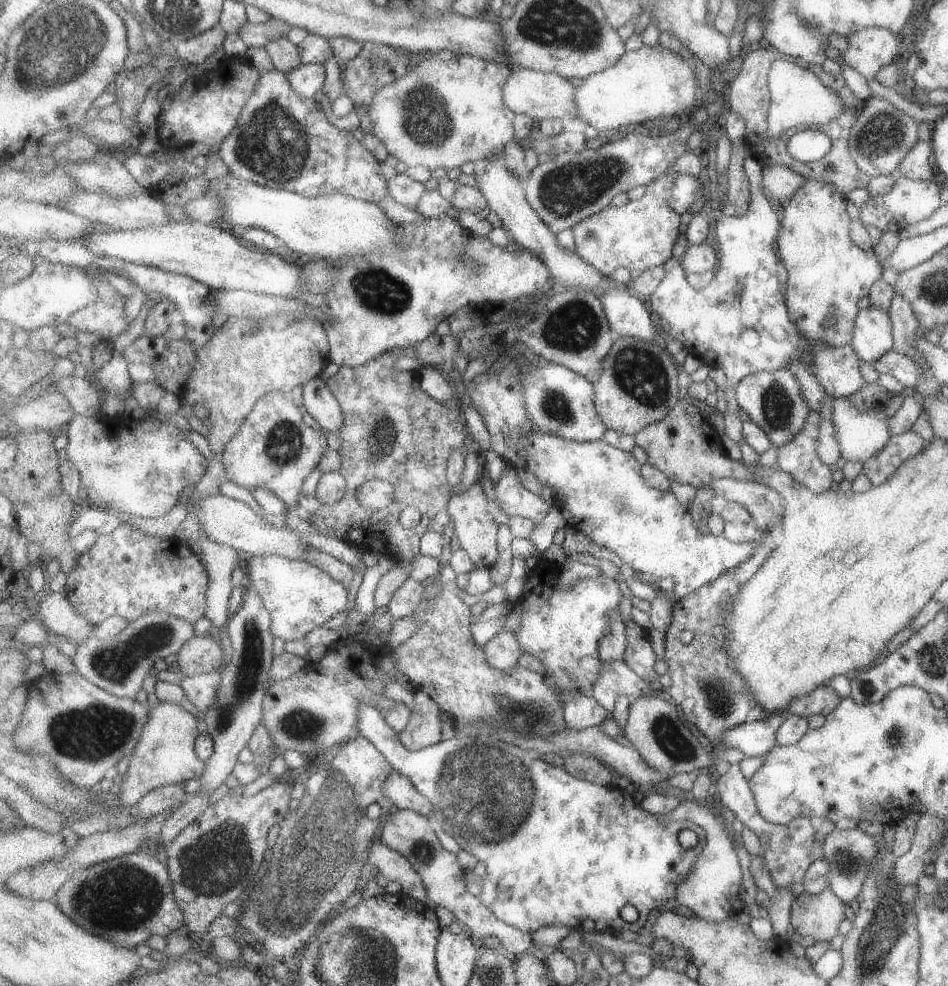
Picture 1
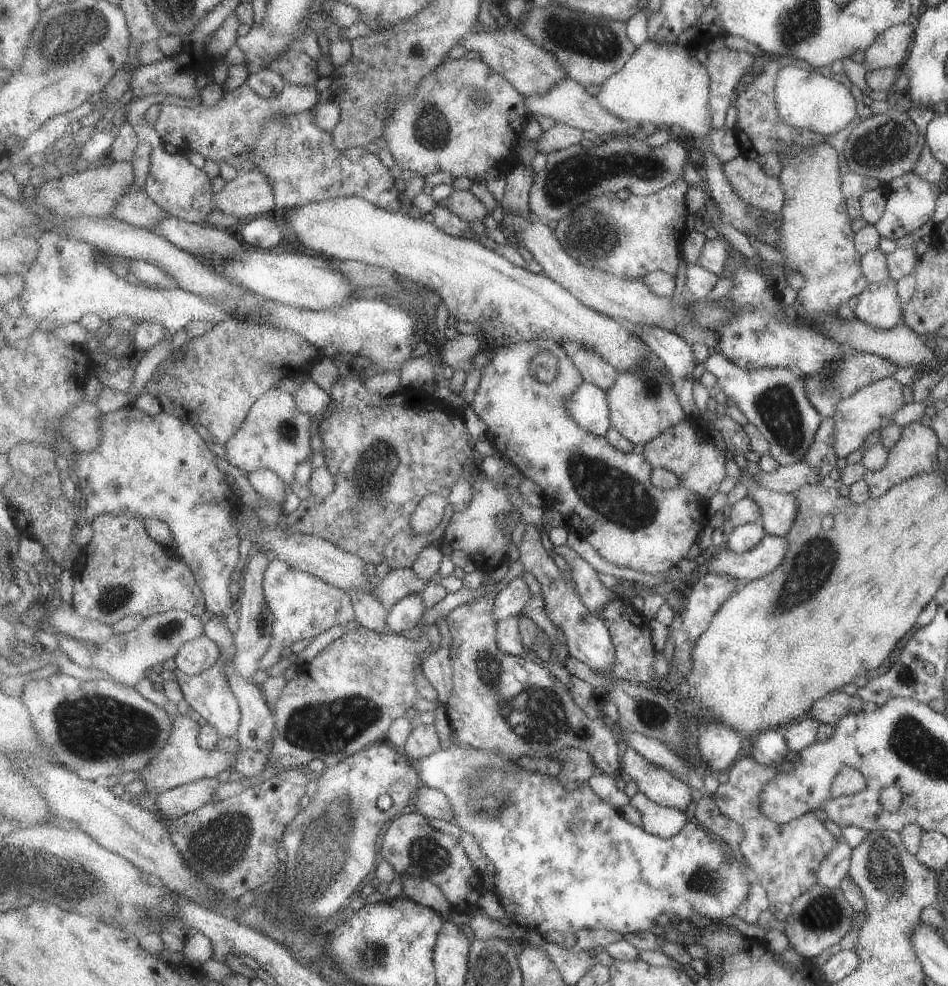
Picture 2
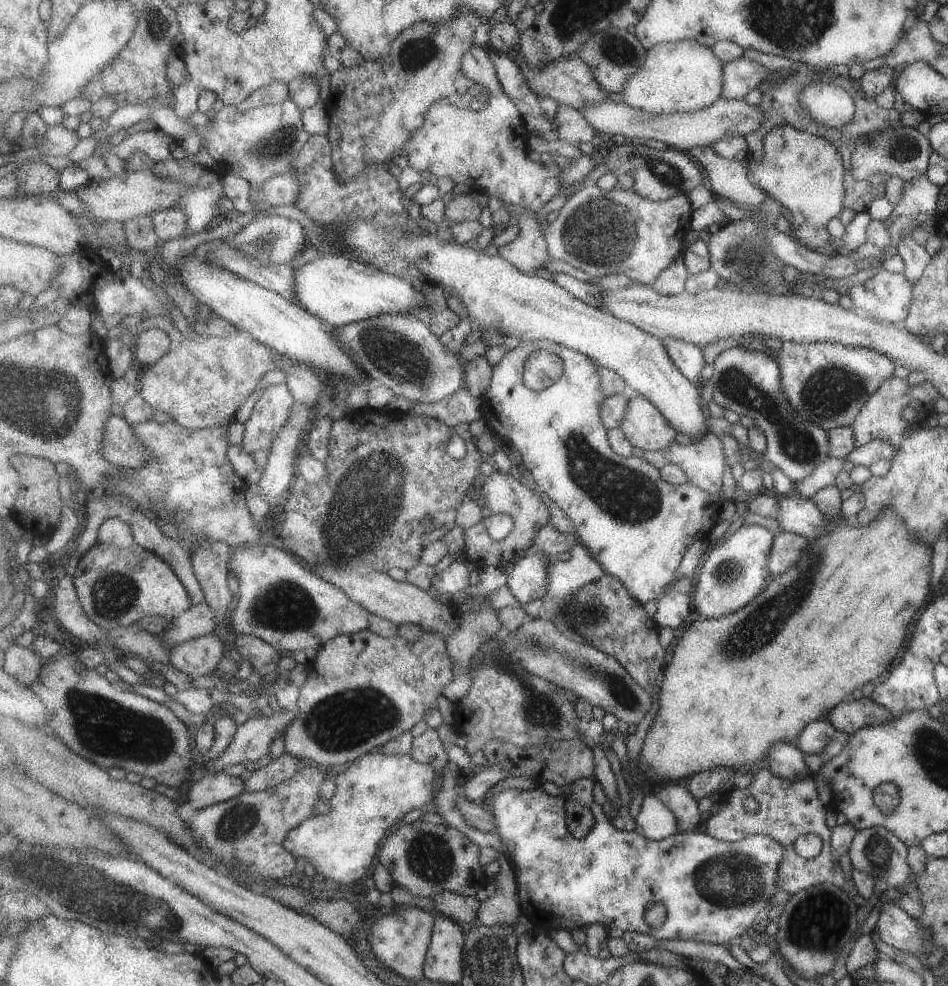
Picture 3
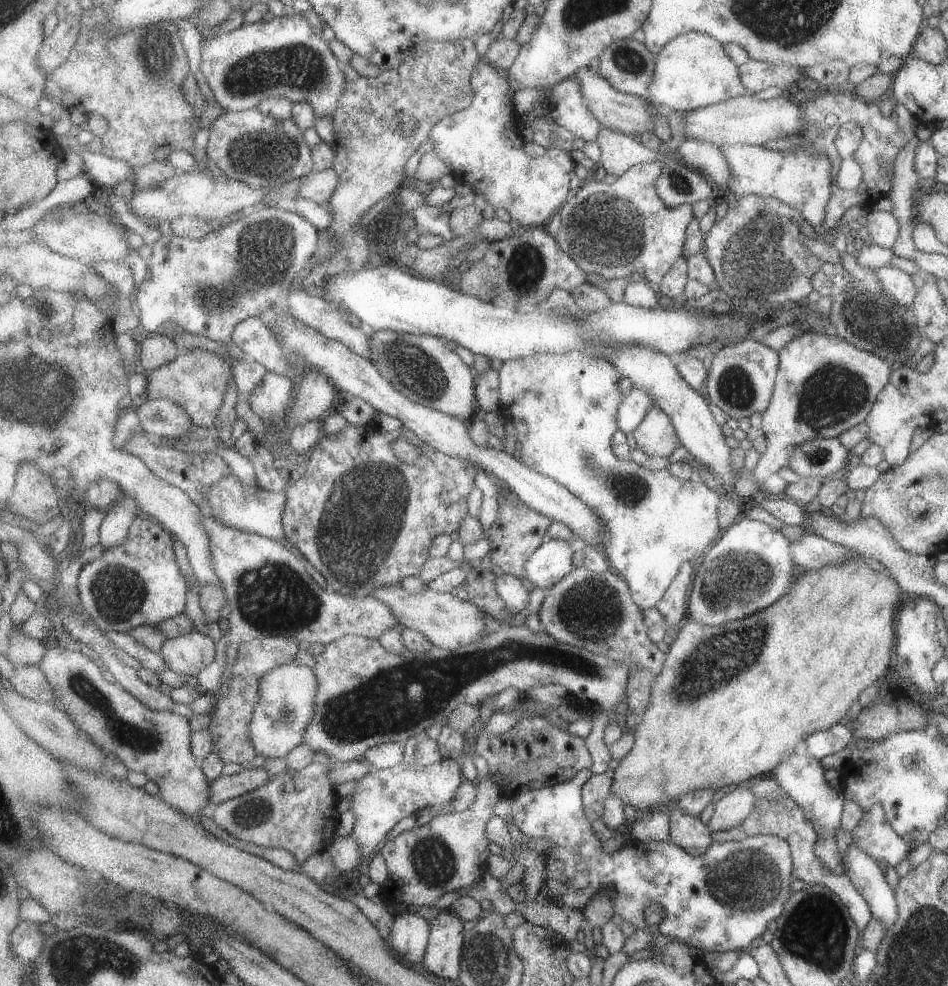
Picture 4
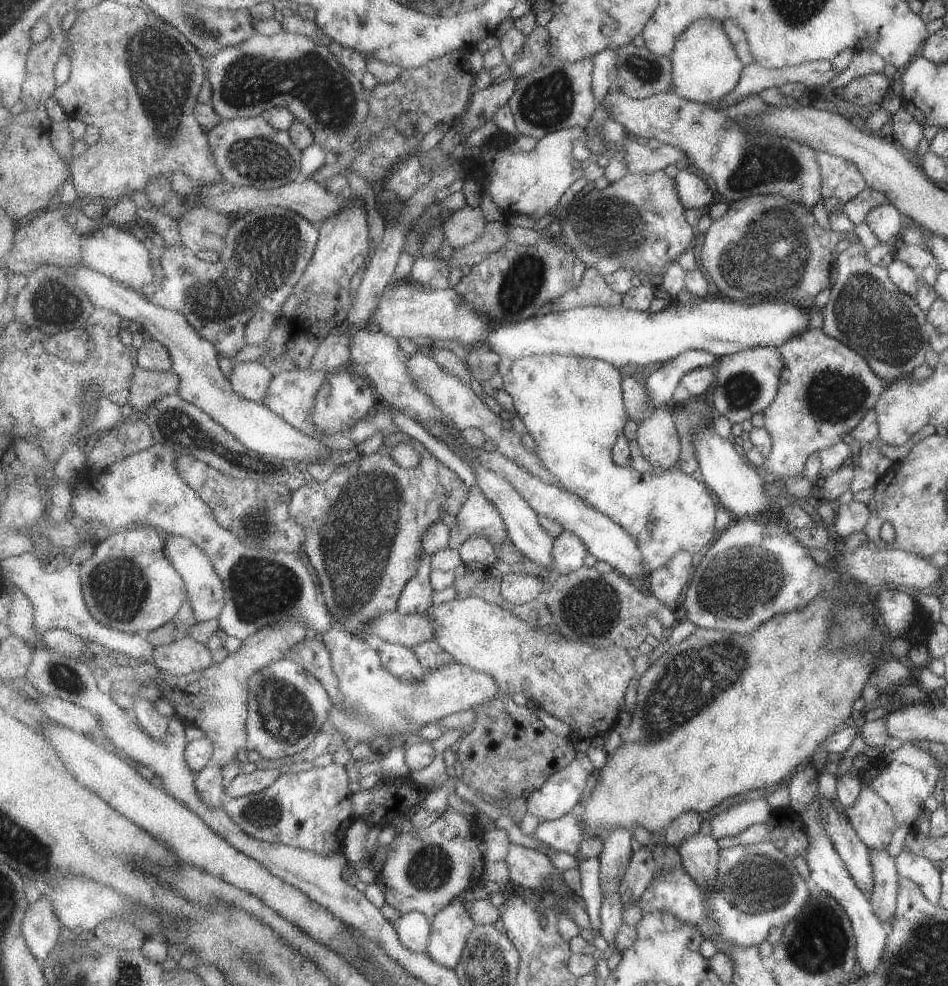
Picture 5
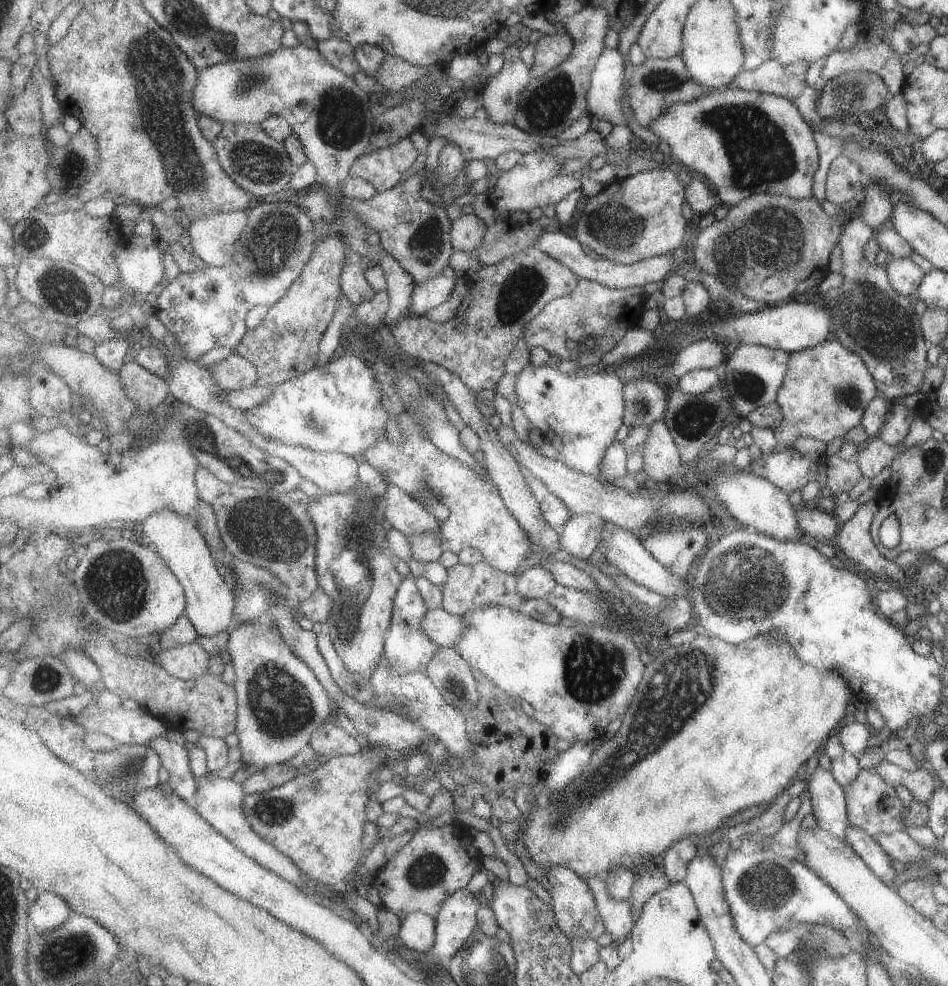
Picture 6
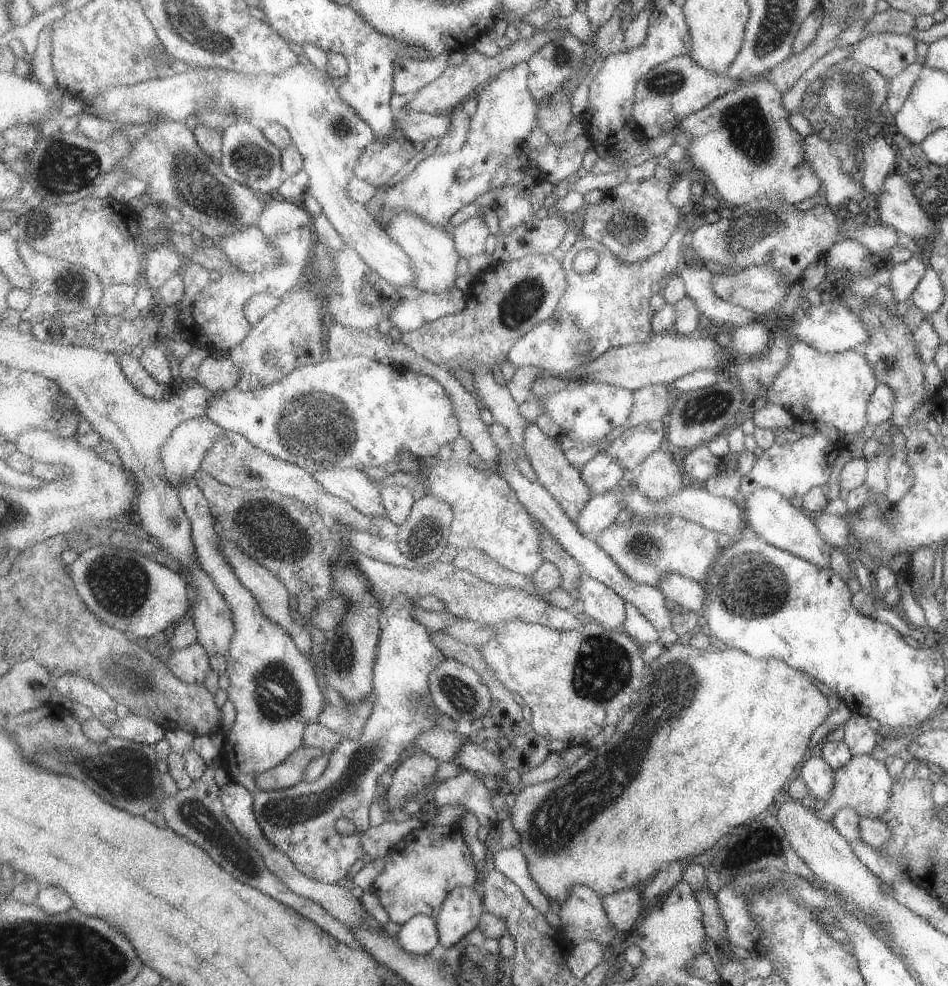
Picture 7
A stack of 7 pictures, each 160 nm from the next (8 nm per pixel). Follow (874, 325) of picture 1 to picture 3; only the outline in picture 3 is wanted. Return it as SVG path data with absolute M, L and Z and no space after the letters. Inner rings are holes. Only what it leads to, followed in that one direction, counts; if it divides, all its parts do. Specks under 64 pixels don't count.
M879 268L871 278L861 284L853 284L846 294L850 296L852 304L865 312L870 319L900 325L910 305L912 284L902 272L892 273Z

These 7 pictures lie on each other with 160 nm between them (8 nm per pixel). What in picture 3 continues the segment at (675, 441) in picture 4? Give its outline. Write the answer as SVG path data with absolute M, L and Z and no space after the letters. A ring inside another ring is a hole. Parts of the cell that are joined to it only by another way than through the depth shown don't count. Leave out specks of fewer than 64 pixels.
M628 394L630 403L621 428L632 445L643 451L660 451L671 445L678 430L668 418L646 396Z

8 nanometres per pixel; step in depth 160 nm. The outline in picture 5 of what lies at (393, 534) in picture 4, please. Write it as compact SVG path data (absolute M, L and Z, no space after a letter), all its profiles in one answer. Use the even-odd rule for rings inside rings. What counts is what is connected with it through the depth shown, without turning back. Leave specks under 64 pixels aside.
M402 431L385 438L378 451L369 457L359 457L338 466L325 482L319 483L313 479L311 483L292 491L290 515L310 532L302 547L303 553L316 570L335 625L351 634L359 634L358 631L363 631L378 615L397 610L405 585L418 573L420 554L425 551L422 542L427 530L441 521L445 514L456 517L469 493L470 486L463 484L453 470ZM401 443L410 443L420 452L422 460L419 465L408 469L395 462L392 448Z

